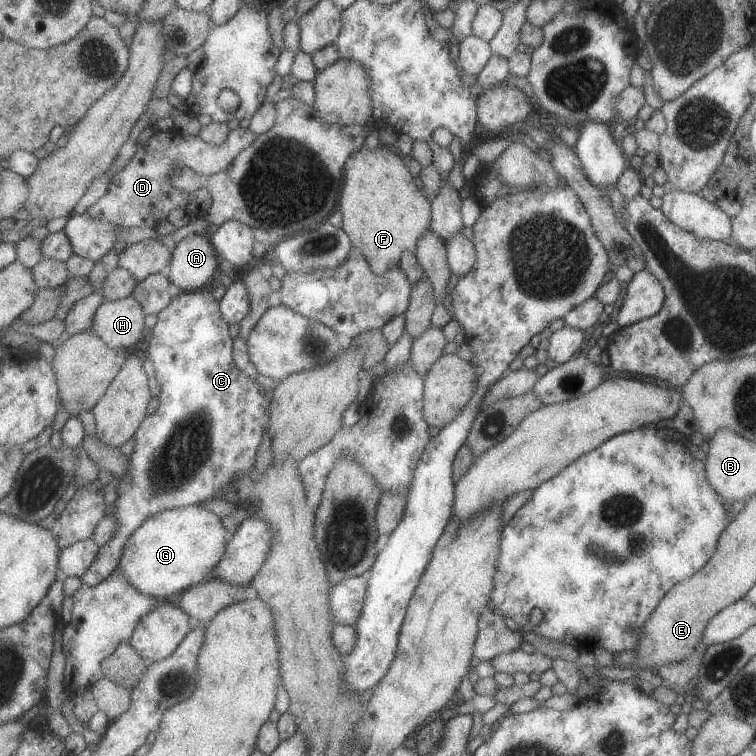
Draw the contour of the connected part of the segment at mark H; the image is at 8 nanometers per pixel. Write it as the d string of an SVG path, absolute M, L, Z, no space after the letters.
M135 295L121 298L117 301L107 300L100 306L100 310L98 310L98 314L96 314L93 332L100 334L102 338L115 349L134 350L135 345L144 338L145 333L148 331L146 316L145 306L142 306L142 303Z

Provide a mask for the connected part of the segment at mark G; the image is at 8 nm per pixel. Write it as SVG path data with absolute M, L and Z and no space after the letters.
M204 505L167 510L144 522L130 538L120 569L144 594L167 600L175 592L183 593L214 577L226 558L230 541L225 518Z

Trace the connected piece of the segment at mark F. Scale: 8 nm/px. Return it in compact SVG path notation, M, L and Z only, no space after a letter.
M378 145L374 150L362 146L362 150L354 153L350 166L346 166L346 190L342 189L342 206L340 212L344 216L342 228L352 239L354 249L361 251L368 259L373 273L377 275L386 274L394 266L400 266L400 258L405 252L415 254L418 241L428 230L432 222L432 204L424 191L418 189L414 176L391 147Z

